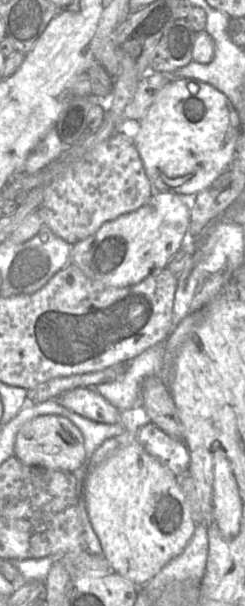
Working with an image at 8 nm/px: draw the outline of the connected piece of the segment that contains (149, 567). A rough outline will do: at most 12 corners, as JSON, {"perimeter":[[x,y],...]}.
{"perimeter":[[137,441],[82,484],[103,556],[142,586],[194,532]]}

